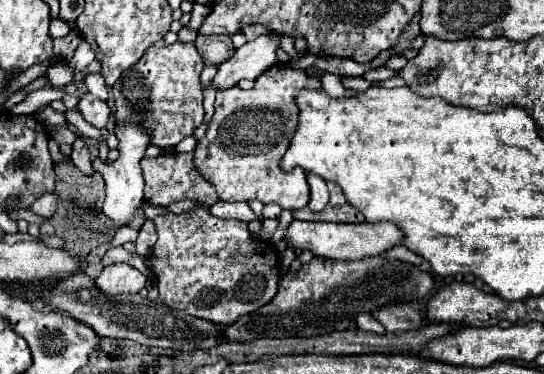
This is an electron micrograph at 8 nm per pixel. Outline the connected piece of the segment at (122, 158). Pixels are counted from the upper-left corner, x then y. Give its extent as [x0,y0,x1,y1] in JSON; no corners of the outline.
[92,123,152,227]

